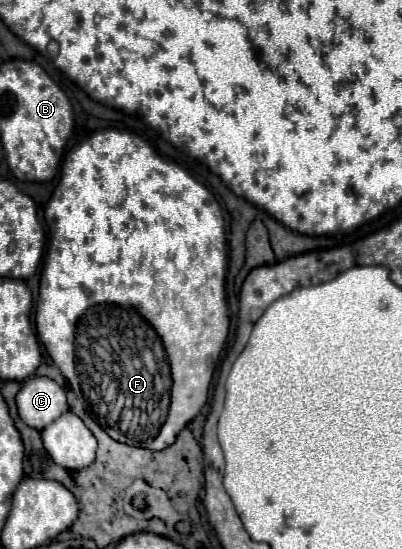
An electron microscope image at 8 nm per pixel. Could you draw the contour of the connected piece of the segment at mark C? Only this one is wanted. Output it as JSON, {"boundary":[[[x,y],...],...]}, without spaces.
{"boundary":[[[38,375],[22,381],[16,403],[20,419],[38,431],[68,411],[64,389],[56,381]]]}

